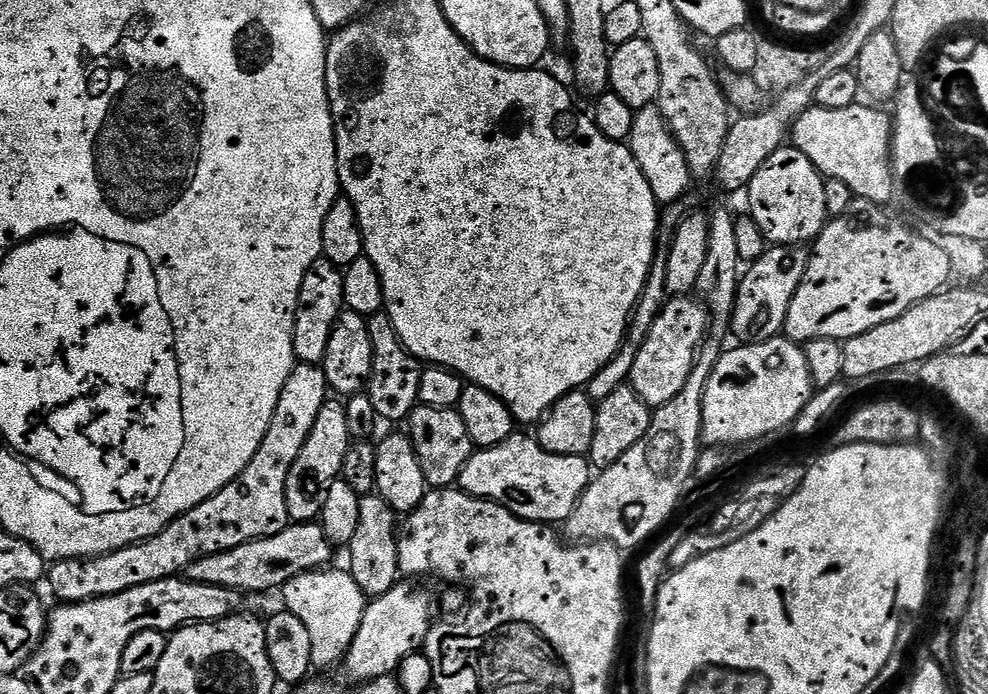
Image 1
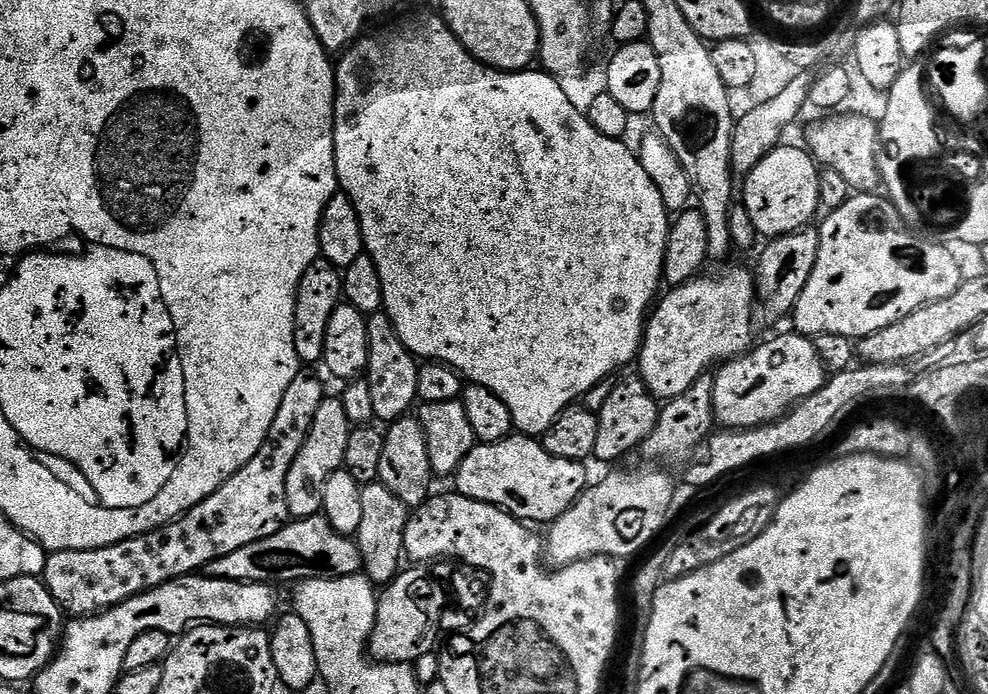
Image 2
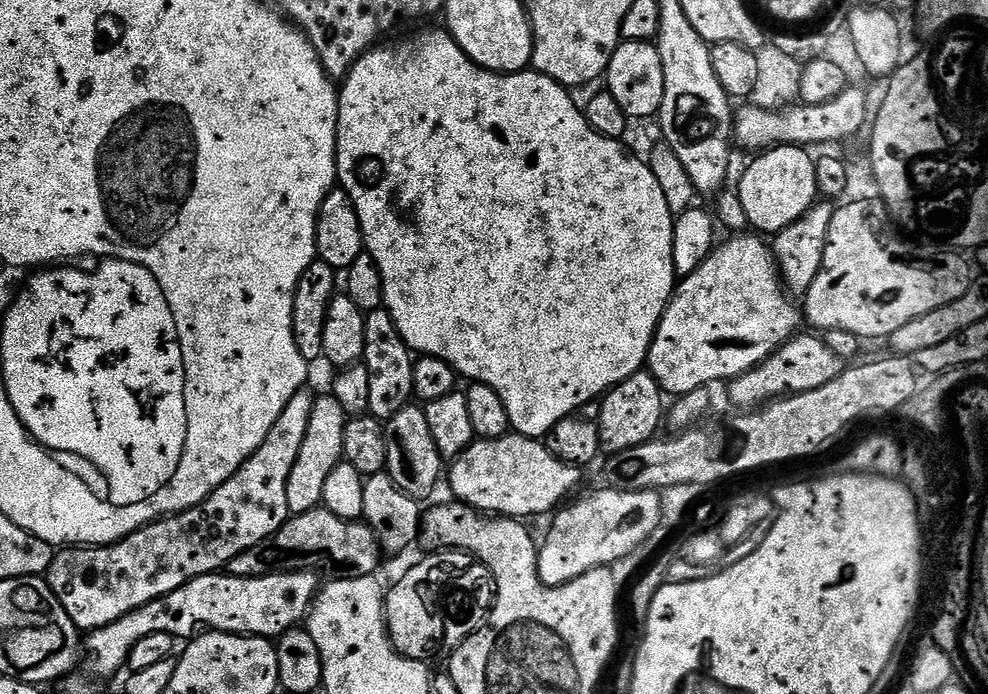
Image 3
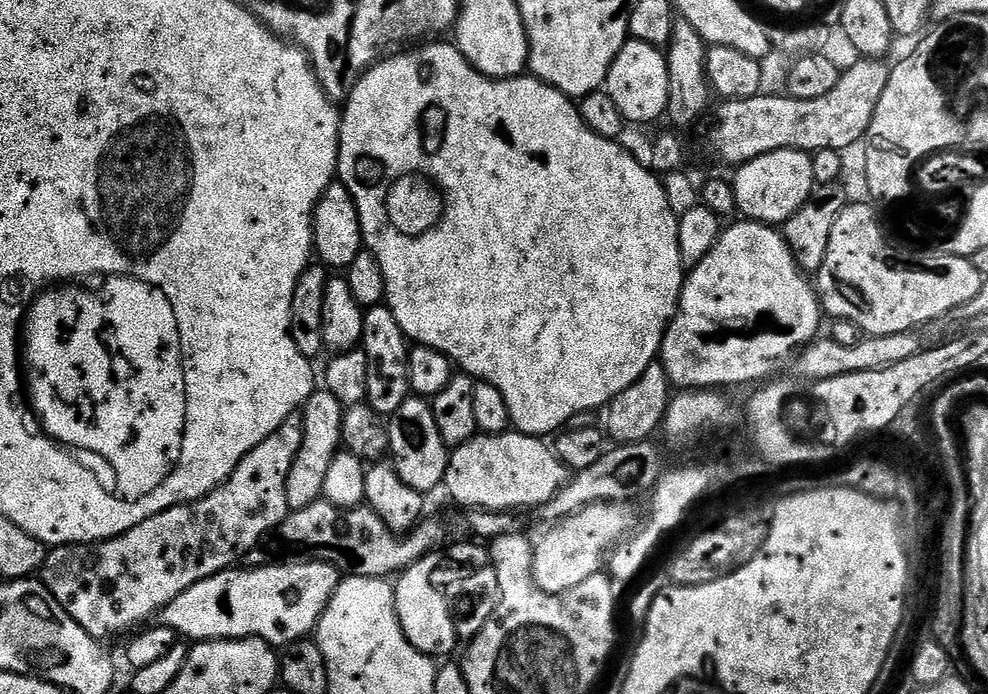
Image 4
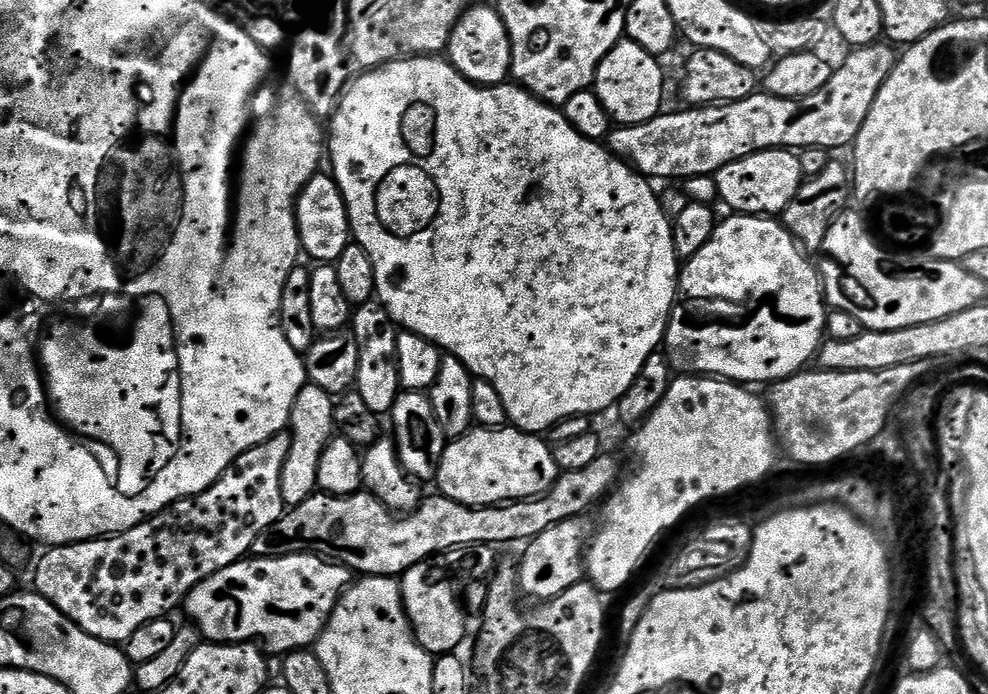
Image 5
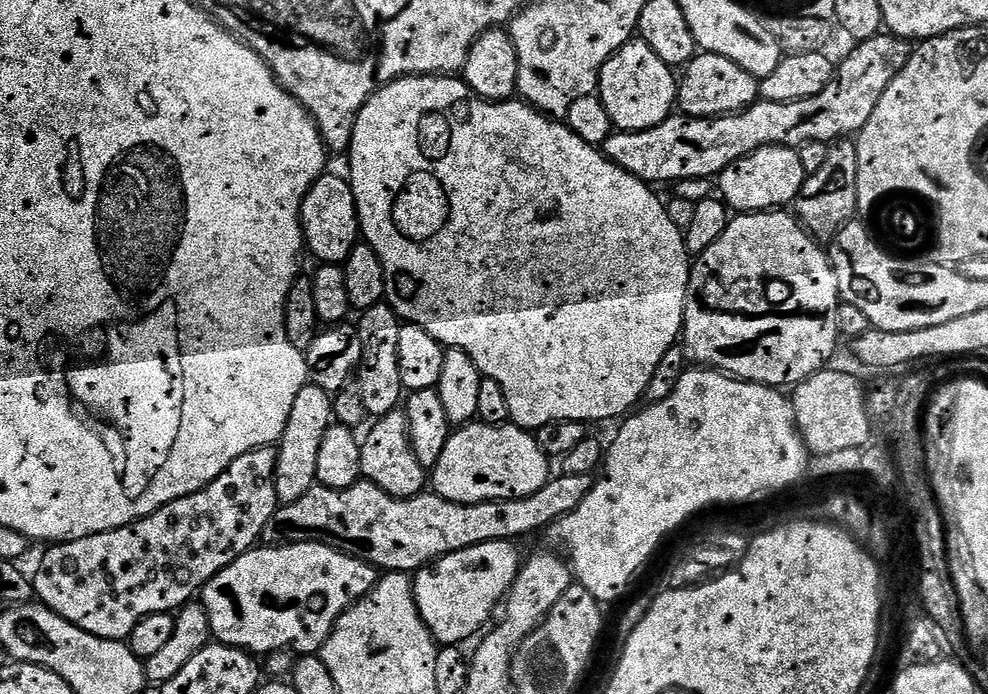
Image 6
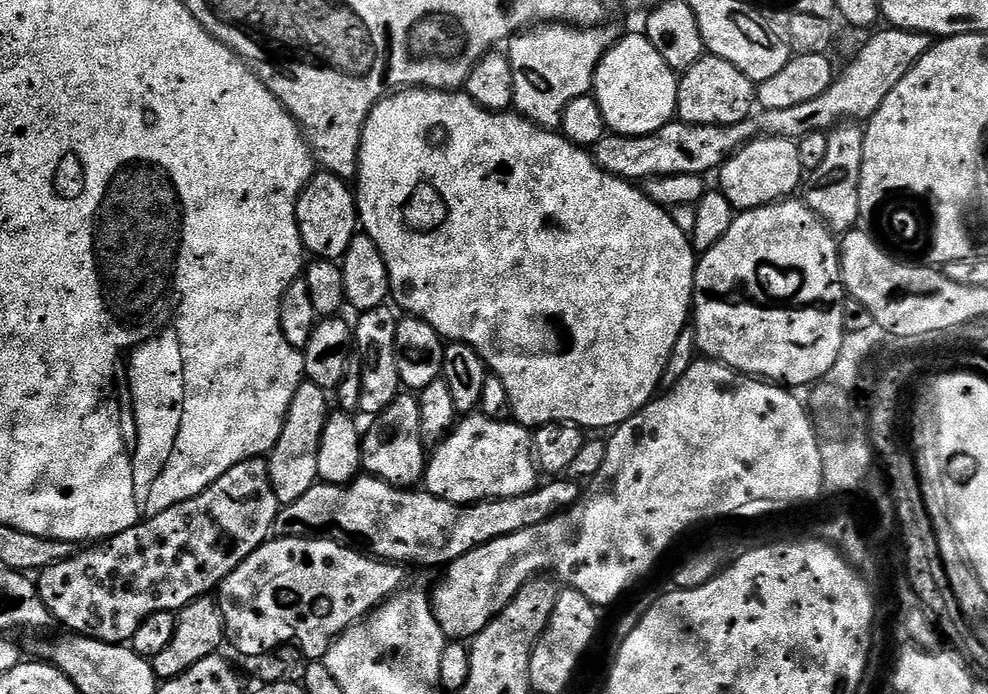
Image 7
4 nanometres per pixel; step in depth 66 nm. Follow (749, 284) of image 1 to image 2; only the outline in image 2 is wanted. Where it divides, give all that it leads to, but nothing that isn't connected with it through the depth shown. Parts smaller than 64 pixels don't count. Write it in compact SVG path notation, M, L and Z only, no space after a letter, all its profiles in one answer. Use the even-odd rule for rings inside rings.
M801 228L798 232L769 239L765 244L768 245L760 256L760 265L754 268L756 295L759 311L764 311L766 319L776 320L795 309L802 290L806 290L806 282L810 282L810 270L814 270L814 262L818 262L820 229Z

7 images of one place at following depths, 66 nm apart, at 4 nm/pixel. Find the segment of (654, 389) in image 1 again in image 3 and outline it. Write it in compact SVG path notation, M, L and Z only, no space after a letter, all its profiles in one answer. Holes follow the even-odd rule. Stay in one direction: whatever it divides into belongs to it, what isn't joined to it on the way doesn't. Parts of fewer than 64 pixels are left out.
M736 234L728 240L724 245L713 247L711 254L704 259L702 266L698 266L698 270L694 270L690 275L683 277L676 285L676 291L672 293L672 301L668 303L667 310L662 314L659 326L656 327L656 333L652 339L652 345L648 351L648 359L646 361L646 371L653 376L658 382L660 391L672 398L679 398L690 394L690 390L698 390L699 388L708 388L712 386L715 380L724 380L723 382L731 382L736 377L749 372L751 368L756 368L765 358L772 355L777 348L782 347L793 336L797 335L799 324L802 324L802 312L799 307L796 308L791 304L789 293L782 287L781 277L778 275L778 269L774 261L774 257L770 251L769 245L764 244L759 235Z

